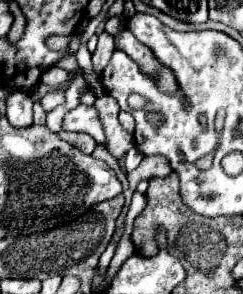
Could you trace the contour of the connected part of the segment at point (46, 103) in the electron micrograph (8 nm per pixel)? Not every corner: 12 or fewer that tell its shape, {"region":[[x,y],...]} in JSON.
{"region":[[49,92],[41,98],[45,112],[65,104],[65,92]]}

